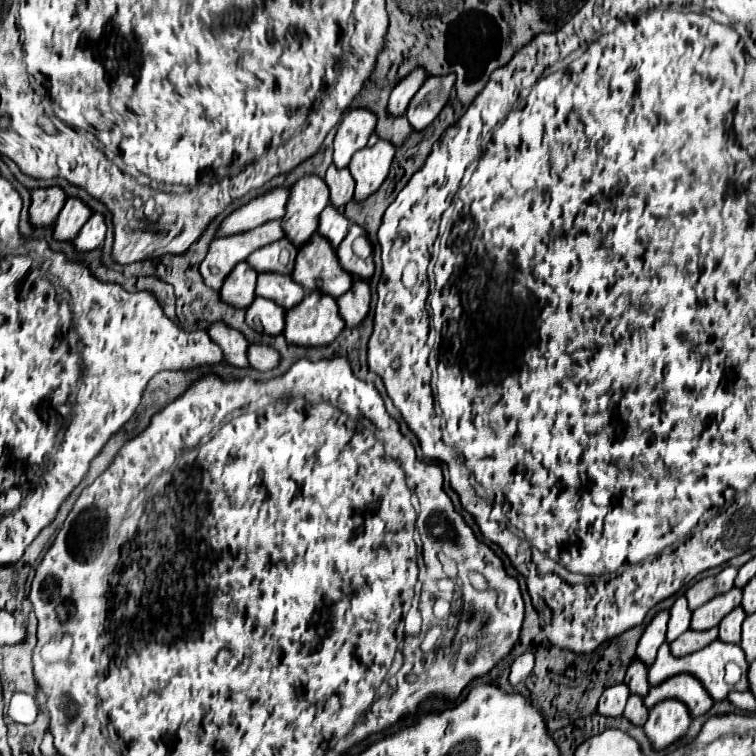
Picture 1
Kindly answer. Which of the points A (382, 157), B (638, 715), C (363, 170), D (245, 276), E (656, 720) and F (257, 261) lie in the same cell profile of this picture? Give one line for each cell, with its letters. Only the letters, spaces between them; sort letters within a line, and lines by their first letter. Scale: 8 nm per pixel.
A C
B
D
E
F

